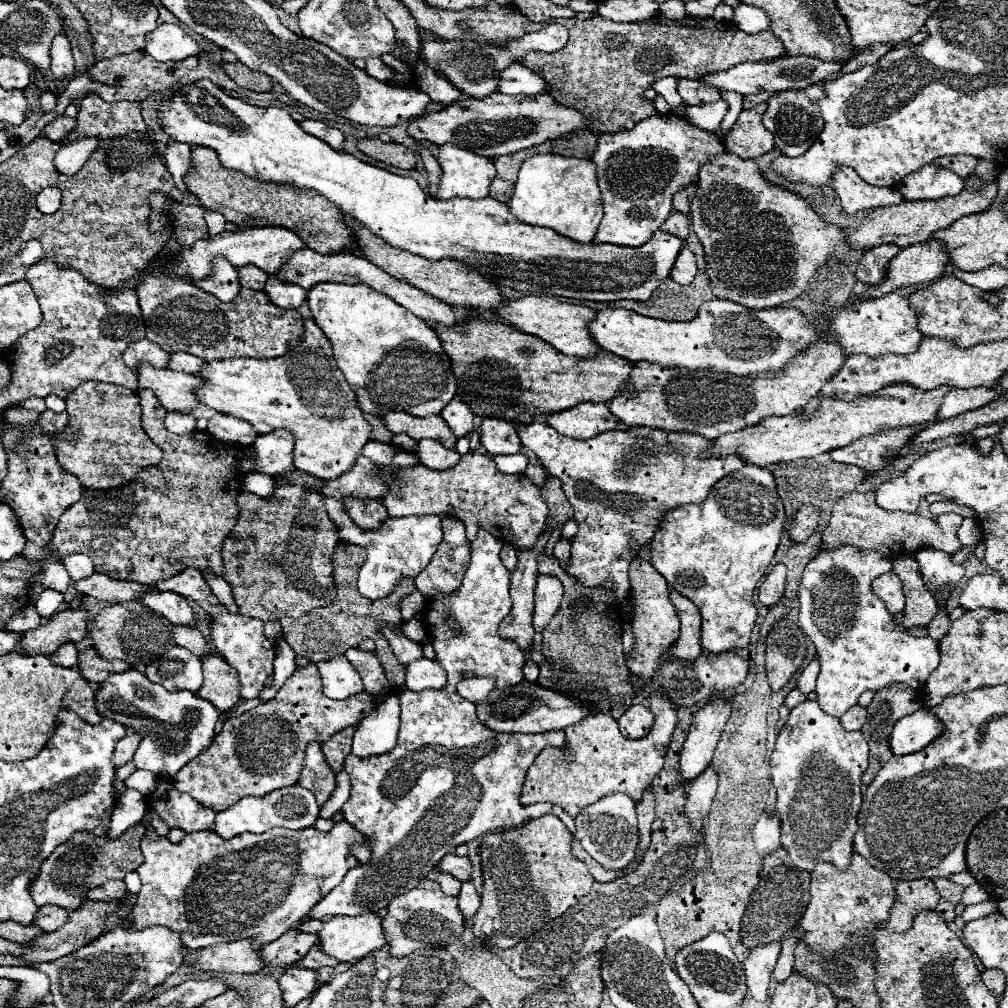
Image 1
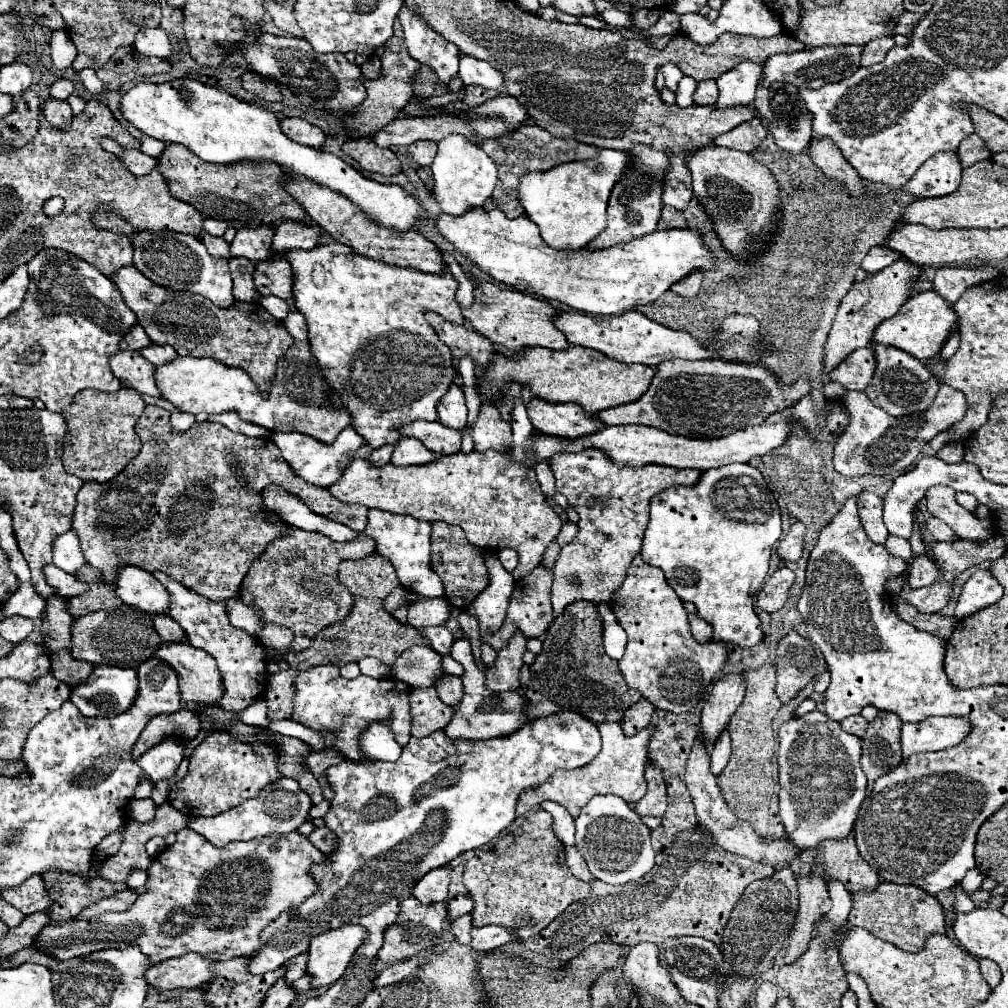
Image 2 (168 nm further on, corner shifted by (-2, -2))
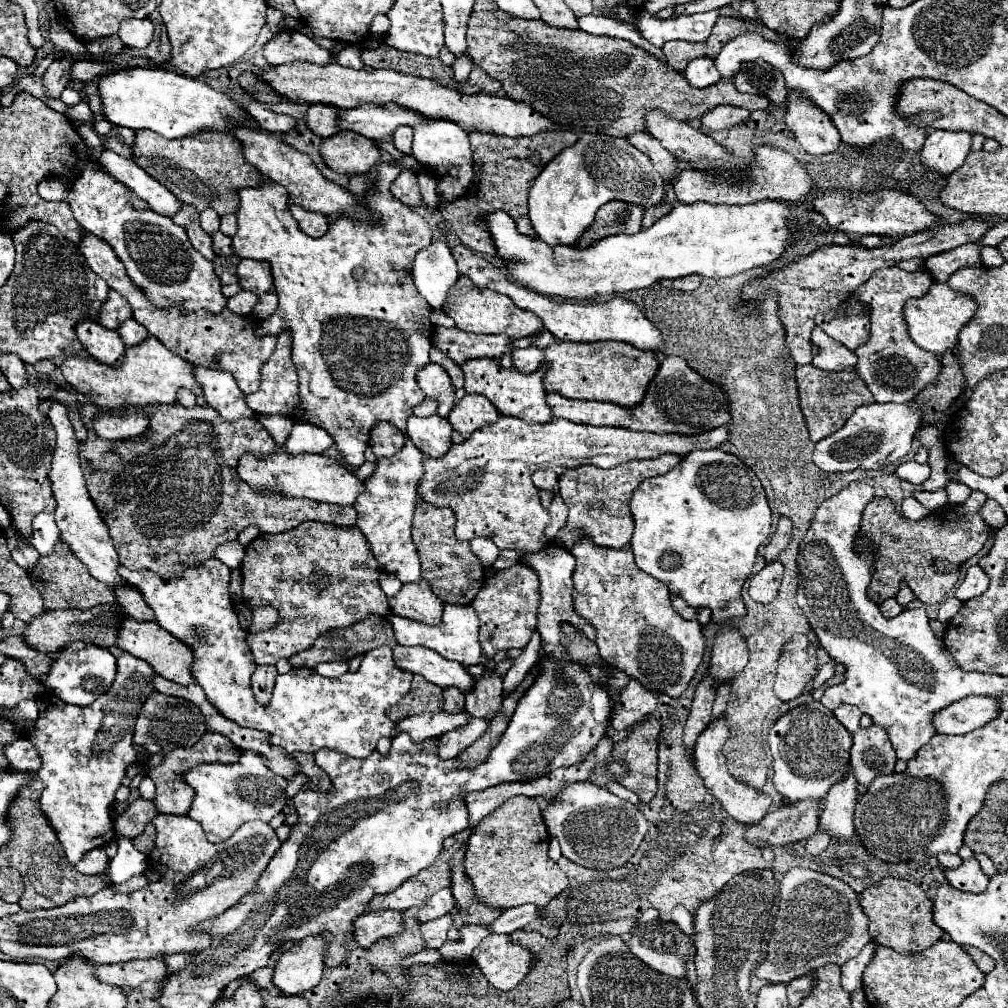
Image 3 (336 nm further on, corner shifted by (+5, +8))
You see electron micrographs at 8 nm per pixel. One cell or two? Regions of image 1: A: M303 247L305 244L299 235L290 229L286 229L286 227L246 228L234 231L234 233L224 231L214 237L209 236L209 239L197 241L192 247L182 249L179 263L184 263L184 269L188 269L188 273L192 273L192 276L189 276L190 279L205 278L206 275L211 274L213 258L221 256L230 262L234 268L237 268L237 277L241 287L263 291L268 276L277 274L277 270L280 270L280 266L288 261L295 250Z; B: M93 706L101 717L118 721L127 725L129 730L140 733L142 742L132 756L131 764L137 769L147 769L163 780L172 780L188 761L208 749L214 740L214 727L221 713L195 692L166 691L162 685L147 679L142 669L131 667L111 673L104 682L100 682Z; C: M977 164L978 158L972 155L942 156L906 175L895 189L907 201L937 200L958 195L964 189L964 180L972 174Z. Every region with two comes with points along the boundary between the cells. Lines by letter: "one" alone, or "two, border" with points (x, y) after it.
A: two, border (237, 268), (243, 264), (253, 264), (269, 275)
B: one
C: two, border (932, 162), (953, 170), (964, 179)

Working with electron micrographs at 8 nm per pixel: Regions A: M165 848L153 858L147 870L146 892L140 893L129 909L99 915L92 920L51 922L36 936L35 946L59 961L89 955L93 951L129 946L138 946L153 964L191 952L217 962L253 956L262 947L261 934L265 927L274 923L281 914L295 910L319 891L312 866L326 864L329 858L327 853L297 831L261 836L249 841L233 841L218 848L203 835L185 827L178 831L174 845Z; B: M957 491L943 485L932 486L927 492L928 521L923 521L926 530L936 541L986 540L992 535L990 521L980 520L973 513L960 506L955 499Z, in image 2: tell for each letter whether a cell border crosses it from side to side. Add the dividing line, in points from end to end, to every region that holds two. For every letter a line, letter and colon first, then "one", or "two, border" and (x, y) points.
A: one
B: two, border (928, 515), (940, 518), (961, 538)

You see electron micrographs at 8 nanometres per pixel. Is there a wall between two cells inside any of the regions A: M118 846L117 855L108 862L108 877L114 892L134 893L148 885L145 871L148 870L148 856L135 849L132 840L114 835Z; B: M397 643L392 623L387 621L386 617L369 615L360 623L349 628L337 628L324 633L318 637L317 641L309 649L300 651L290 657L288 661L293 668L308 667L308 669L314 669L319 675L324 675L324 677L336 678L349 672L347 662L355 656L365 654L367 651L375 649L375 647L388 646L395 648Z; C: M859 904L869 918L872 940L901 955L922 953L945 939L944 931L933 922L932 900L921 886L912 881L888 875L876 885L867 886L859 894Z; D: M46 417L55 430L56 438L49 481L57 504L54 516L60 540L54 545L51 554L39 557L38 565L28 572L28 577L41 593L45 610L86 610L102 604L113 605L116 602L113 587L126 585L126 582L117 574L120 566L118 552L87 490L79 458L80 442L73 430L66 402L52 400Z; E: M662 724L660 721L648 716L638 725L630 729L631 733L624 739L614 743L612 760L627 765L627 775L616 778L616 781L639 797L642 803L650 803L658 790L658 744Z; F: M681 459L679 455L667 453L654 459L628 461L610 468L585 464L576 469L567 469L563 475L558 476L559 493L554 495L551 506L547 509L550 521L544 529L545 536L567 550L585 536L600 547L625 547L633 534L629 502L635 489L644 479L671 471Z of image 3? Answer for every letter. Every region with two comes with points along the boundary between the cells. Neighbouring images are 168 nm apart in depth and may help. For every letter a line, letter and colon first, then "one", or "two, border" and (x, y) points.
A: two, border (144, 874), (135, 874), (122, 882), (111, 885)
B: two, border (346, 662), (342, 660), (324, 661), (319, 662), (314, 668)
C: one
D: two, border (60, 539), (95, 579), (112, 588)
E: one
F: two, border (560, 493), (560, 497), (567, 507), (567, 517), (566, 522), (557, 532), (554, 539)

